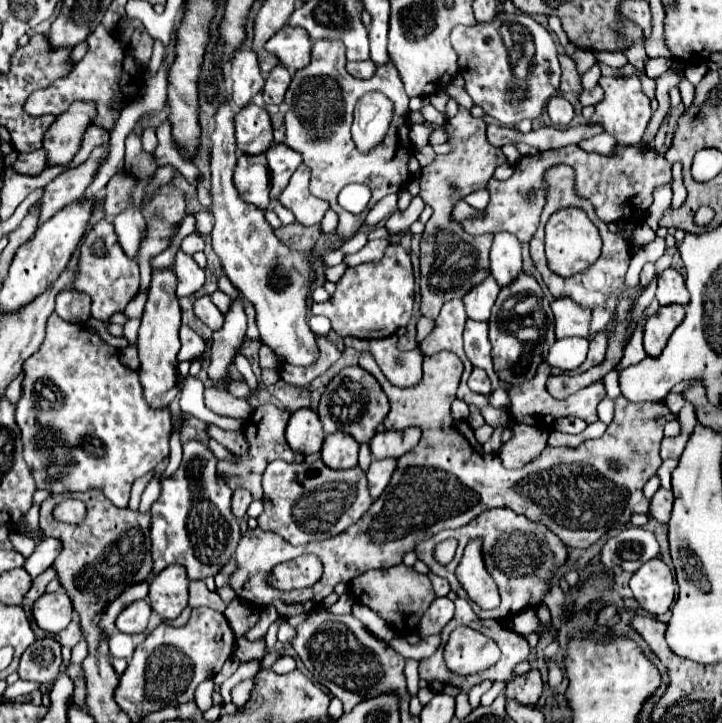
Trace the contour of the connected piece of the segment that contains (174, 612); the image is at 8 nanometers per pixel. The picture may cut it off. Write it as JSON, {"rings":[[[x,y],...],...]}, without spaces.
{"rings":[[[168,566],[152,578],[148,594],[152,610],[166,620],[174,620],[188,604],[188,578],[184,566]]]}

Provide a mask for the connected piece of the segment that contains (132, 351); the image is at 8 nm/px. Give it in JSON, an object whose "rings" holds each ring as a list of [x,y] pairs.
{"rings":[[[129,346],[120,352],[120,361],[130,369],[137,370],[140,366],[138,351],[136,346]]]}

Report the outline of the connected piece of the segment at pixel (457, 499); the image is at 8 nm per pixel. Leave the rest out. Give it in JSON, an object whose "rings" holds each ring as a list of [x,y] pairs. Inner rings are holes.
{"rings":[[[444,350],[426,356],[422,384],[414,388],[392,386],[370,352],[360,354],[360,366],[380,382],[390,400],[390,414],[384,418],[384,426],[390,430],[418,426],[422,438],[414,450],[398,458],[398,468],[384,494],[344,532],[306,546],[292,546],[276,532],[264,532],[262,528],[246,530],[236,550],[238,570],[230,578],[230,586],[236,590],[238,598],[252,606],[264,608],[274,604],[278,614],[286,618],[308,614],[322,604],[338,582],[350,582],[372,568],[396,566],[414,544],[444,528],[460,528],[490,508],[510,508],[516,514],[544,524],[568,548],[588,548],[606,532],[626,526],[632,514],[650,516],[650,502],[644,498],[642,488],[662,464],[660,442],[664,424],[678,418],[662,402],[634,404],[624,396],[618,396],[614,402],[614,420],[608,424],[602,438],[584,440],[576,448],[546,446],[542,454],[524,468],[508,470],[502,466],[498,454],[486,456],[482,452],[482,446],[476,442],[474,430],[466,420],[456,420],[452,416],[450,406],[456,398],[456,388],[464,370],[454,352]],[[298,554],[314,554],[324,564],[324,576],[316,586],[290,592],[270,586],[268,574],[272,568],[294,560]]]}

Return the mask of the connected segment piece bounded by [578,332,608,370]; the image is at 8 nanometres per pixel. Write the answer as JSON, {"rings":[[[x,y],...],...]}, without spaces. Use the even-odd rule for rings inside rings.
{"rings":[[[598,332],[598,334],[592,338],[590,350],[588,350],[588,358],[586,358],[586,362],[584,362],[578,370],[588,370],[588,368],[592,368],[592,366],[596,366],[596,364],[602,362],[604,352],[606,352],[606,340],[608,340],[608,338],[606,338],[604,332]]]}

